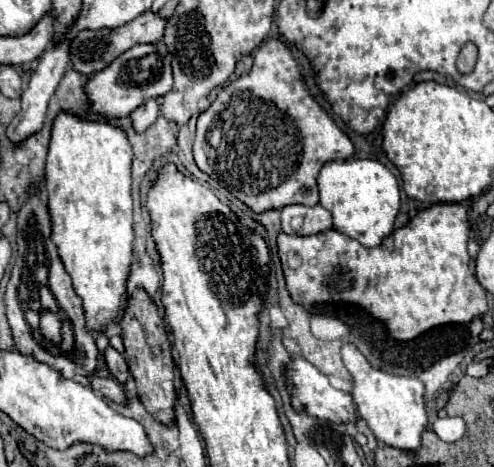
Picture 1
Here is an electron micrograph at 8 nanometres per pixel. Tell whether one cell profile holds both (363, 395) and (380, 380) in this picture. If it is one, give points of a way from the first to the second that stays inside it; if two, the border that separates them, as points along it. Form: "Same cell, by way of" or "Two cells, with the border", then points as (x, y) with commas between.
Same cell, by way of (378, 396)

